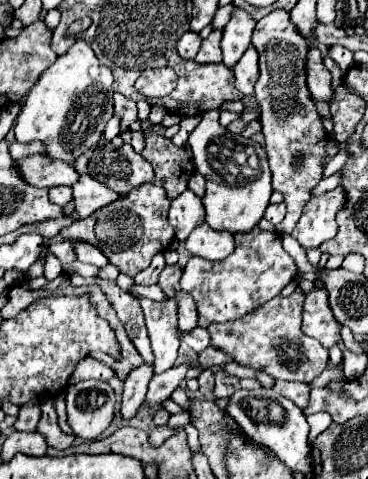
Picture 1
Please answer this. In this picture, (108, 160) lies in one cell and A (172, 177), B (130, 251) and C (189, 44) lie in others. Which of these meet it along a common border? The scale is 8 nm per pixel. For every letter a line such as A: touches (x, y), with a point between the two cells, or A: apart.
A: touches (151, 166)
B: touches (137, 188)
C: apart

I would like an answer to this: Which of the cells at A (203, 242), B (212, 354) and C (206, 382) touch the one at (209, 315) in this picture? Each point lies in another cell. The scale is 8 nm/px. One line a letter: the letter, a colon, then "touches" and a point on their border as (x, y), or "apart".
A: touches (221, 259)
B: apart
C: apart

